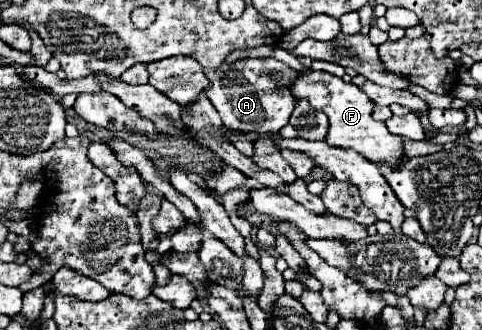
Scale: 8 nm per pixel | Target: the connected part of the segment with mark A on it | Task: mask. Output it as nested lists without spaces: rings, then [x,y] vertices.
[[[240,59],[236,63],[222,63],[218,69],[206,69],[210,87],[206,97],[216,107],[222,123],[234,131],[276,133],[286,123],[294,109],[294,97],[284,85],[296,79],[296,71],[276,59]]]

